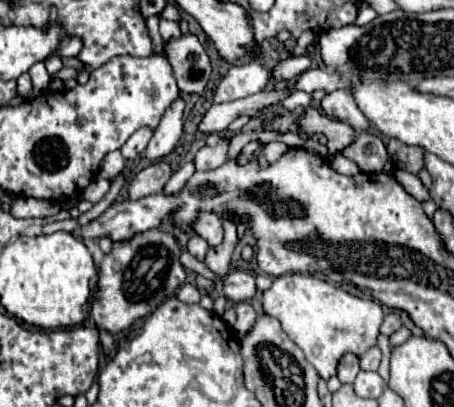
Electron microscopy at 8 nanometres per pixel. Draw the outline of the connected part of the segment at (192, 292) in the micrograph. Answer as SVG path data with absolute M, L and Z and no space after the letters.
M185 283L185 285L181 285L181 287L177 289L177 299L181 299L183 303L199 303L201 293L199 293L199 289L197 289L195 285Z

